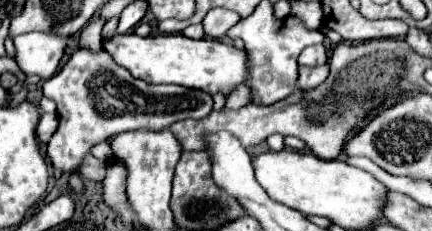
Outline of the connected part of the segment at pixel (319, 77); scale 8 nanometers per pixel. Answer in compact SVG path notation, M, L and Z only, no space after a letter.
M322 64L320 68L300 68L300 74L298 74L298 86L302 90L308 90L308 88L316 88L318 84L322 84L328 76L328 64Z

